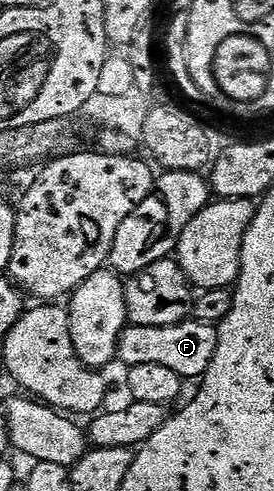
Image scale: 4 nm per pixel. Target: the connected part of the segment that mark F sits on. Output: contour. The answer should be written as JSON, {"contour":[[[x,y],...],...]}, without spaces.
{"contour":[[[186,321],[179,325],[152,327],[151,325],[126,326],[119,337],[117,359],[125,362],[126,368],[135,365],[164,365],[179,373],[182,380],[200,380],[207,373],[217,348],[217,327],[212,323]]]}

